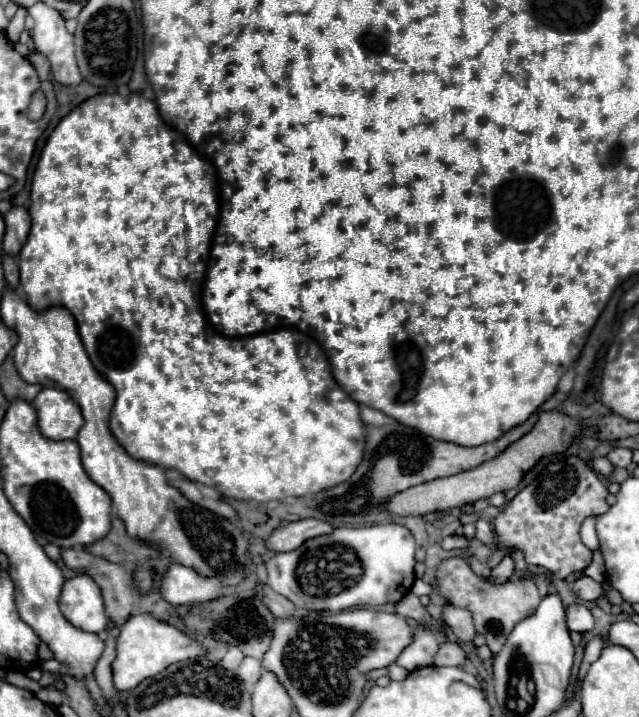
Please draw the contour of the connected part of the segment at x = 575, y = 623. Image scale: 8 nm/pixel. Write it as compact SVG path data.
M572 604L566 608L566 616L568 616L568 628L572 632L580 632L586 634L594 628L594 618L592 612L584 606L584 604Z

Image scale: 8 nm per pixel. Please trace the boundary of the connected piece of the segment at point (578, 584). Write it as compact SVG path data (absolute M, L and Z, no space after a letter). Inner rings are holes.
M584 574L572 582L572 590L580 600L596 600L602 594L602 586Z

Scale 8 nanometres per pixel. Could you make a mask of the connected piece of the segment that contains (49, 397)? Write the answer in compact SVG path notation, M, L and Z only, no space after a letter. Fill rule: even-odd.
M42 388L34 398L40 432L50 440L74 440L84 424L80 406L58 388Z

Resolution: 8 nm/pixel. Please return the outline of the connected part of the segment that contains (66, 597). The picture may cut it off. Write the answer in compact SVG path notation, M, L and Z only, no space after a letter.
M78 574L64 582L60 610L72 626L84 632L100 634L108 626L100 588L88 574Z

